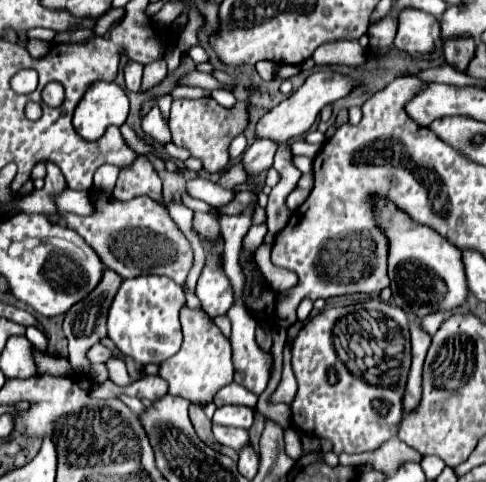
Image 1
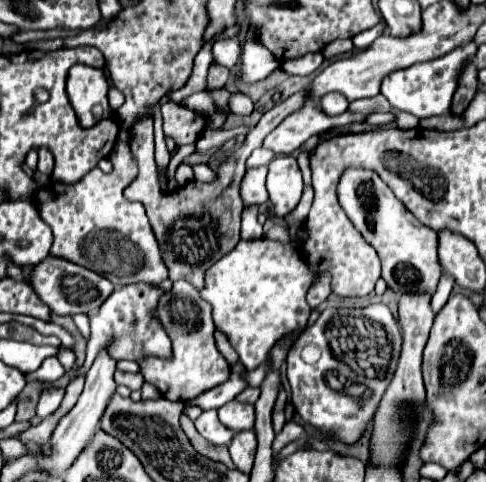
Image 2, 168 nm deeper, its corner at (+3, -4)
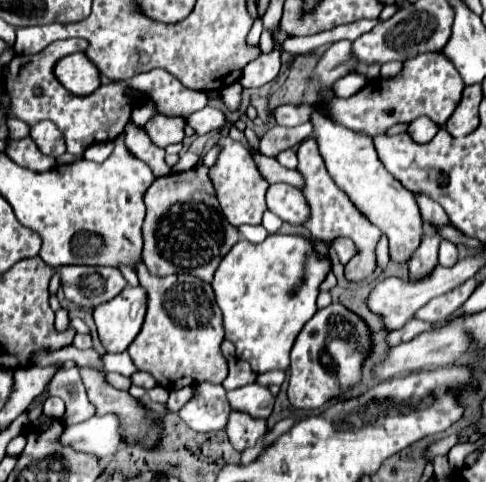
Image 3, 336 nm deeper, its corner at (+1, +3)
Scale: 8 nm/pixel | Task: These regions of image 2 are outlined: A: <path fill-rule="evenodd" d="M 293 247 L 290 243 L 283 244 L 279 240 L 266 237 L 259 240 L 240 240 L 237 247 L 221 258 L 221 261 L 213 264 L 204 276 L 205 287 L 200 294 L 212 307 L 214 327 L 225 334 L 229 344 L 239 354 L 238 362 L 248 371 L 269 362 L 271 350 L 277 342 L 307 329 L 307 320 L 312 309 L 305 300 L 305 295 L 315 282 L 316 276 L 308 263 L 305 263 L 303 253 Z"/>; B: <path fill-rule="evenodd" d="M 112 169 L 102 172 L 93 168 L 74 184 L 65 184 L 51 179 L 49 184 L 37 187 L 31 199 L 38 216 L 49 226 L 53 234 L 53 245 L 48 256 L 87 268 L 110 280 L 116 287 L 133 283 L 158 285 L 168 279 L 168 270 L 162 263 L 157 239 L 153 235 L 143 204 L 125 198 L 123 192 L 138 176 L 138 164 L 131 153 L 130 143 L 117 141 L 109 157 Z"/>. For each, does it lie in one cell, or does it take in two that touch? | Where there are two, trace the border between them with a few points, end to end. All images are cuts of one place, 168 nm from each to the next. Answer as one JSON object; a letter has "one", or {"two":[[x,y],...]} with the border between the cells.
{"A":"one","B":"one"}

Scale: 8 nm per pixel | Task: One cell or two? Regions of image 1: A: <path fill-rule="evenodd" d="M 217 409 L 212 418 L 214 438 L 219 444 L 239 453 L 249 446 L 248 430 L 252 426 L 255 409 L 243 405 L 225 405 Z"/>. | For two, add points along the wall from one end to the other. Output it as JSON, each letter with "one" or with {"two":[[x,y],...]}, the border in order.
{"A":{"two":[[213,425],[236,426],[247,431]]}}

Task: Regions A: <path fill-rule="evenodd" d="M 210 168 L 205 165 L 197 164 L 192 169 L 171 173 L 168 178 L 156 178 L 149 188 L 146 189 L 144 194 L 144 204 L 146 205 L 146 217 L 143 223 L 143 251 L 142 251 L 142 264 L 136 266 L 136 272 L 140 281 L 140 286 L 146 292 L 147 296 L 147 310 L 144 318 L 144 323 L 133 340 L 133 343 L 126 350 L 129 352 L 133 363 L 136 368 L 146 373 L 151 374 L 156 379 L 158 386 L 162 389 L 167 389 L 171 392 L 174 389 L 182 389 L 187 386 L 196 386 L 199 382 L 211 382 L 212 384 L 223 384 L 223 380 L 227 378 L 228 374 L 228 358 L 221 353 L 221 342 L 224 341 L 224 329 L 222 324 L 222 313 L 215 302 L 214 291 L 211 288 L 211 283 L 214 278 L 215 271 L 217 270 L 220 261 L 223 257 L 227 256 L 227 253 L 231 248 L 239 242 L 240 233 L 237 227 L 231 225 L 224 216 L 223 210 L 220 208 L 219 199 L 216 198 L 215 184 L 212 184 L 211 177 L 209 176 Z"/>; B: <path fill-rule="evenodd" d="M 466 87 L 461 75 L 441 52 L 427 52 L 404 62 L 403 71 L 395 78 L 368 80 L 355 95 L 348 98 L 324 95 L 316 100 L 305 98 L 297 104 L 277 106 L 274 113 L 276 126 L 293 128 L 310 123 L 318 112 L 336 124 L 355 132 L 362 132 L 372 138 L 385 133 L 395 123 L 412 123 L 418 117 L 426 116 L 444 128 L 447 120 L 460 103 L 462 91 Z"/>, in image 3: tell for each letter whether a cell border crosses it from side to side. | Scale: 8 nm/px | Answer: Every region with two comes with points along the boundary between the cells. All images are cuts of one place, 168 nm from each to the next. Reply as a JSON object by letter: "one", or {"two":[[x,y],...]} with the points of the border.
{"A":{"two":[[142,264],[153,275],[163,276],[171,273],[188,273],[210,283]]},"B":"one"}

